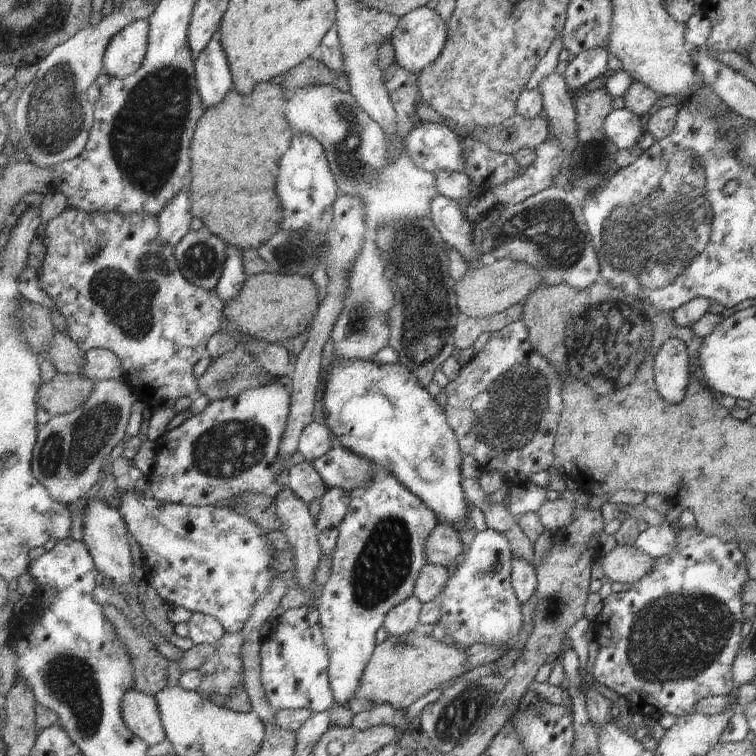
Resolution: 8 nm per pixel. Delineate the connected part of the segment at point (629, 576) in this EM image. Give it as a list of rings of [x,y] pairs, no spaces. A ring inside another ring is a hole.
[[[634,544],[615,545],[611,552],[600,555],[598,560],[604,577],[621,584],[635,584],[637,580],[641,580],[651,572],[651,566],[655,562],[651,556],[642,552]]]

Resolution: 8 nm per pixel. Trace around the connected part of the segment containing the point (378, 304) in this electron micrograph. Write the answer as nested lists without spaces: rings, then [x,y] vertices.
[[[374,236],[368,237],[363,244],[361,256],[349,274],[349,292],[332,332],[335,358],[338,360],[373,360],[390,344],[391,324],[389,317],[395,308],[395,292],[385,276],[387,268]]]

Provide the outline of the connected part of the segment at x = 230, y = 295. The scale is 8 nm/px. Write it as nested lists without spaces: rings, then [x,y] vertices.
[[[228,245],[223,274],[216,288],[219,296],[225,302],[235,300],[241,294],[247,277],[243,264],[243,252],[235,246]]]

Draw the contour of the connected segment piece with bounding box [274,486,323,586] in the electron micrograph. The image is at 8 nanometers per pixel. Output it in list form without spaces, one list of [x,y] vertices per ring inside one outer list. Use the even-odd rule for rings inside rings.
[[[289,486],[280,487],[274,499],[279,520],[281,524],[283,524],[282,531],[285,532],[289,544],[293,546],[293,554],[295,554],[295,562],[297,562],[297,568],[295,568],[293,574],[297,578],[297,585],[309,586],[309,584],[313,584],[315,581],[315,570],[319,568],[319,562],[321,562],[321,558],[323,558],[323,548],[321,548],[321,544],[319,544],[319,530],[317,530],[316,516],[314,516],[314,518],[311,516],[311,512],[309,512],[309,503],[297,495],[295,491],[291,490]]]

